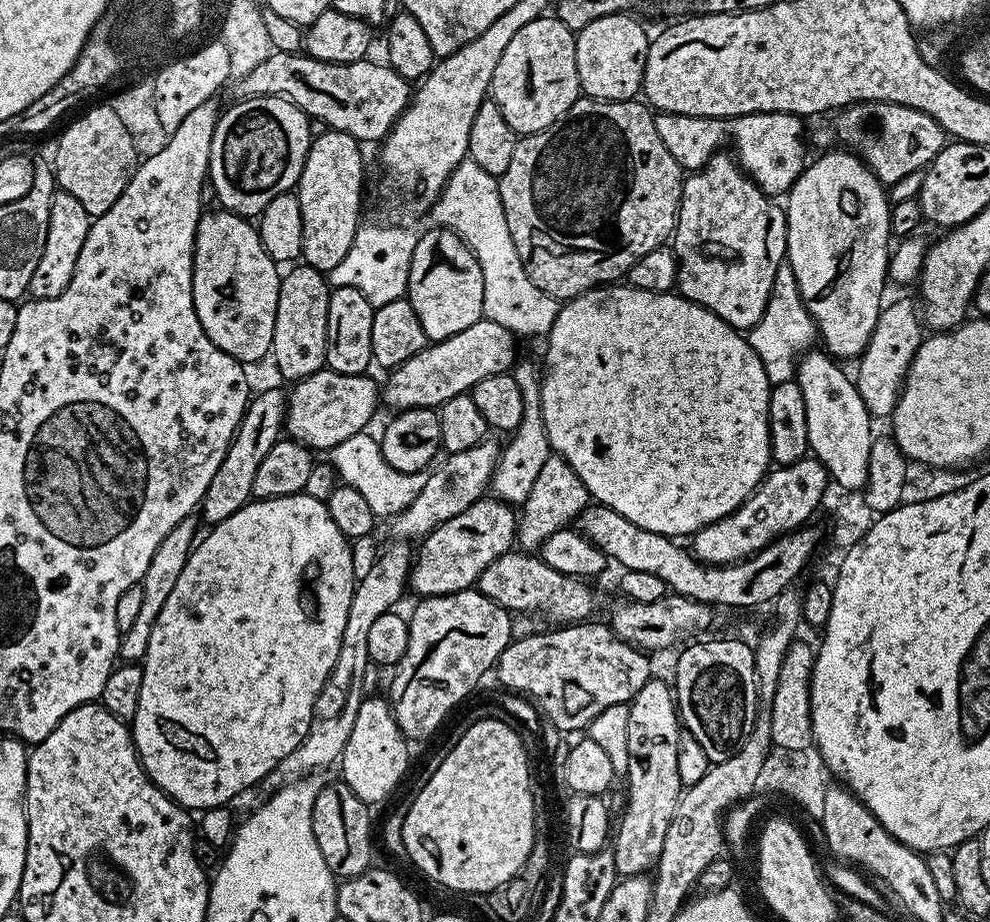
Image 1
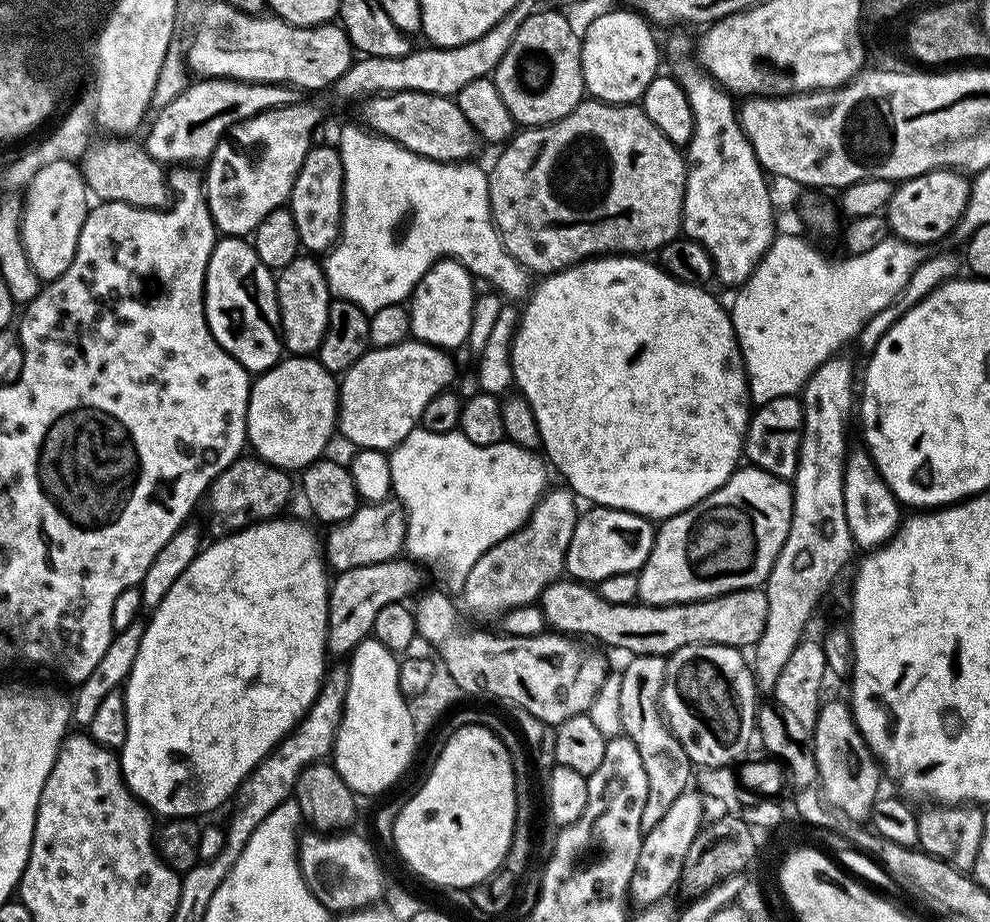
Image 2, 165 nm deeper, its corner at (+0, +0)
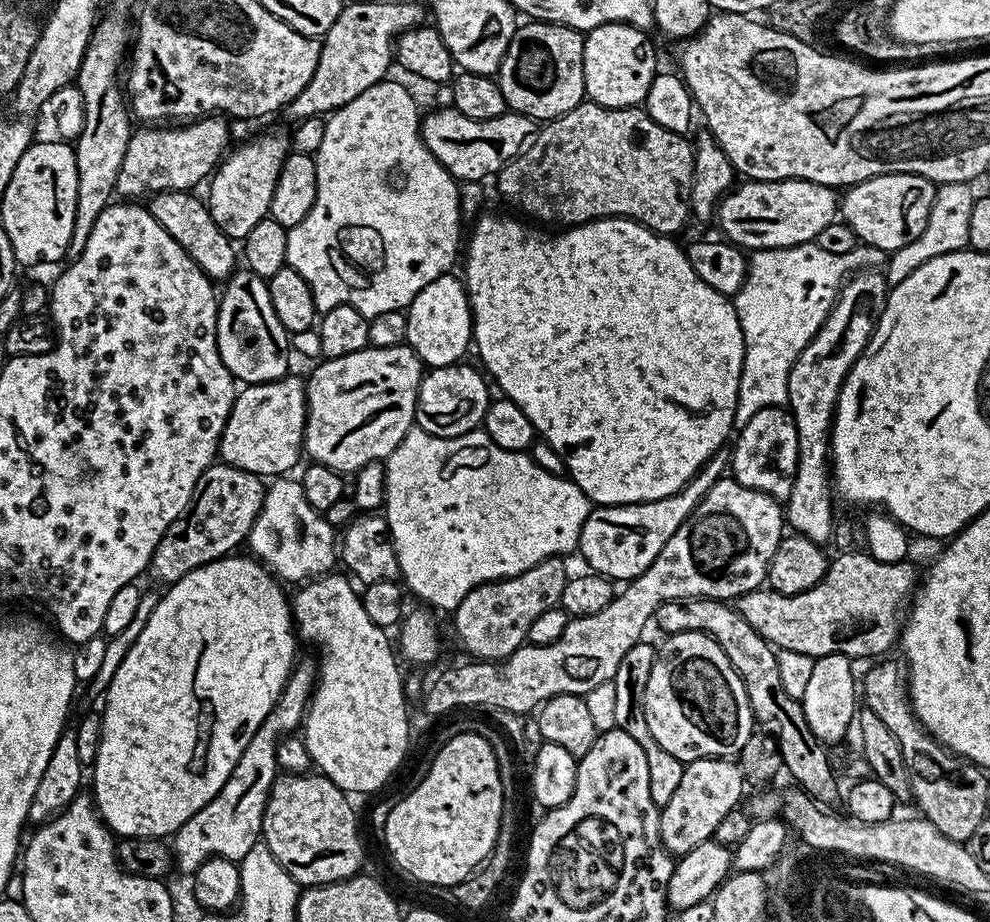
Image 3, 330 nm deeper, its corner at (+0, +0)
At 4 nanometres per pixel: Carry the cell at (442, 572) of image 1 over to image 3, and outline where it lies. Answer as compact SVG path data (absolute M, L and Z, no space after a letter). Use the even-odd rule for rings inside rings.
M299 674L289 679L284 689L280 691L276 705L270 710L270 714L266 714L262 726L258 726L246 750L242 750L242 758L238 758L226 786L222 786L222 790L209 804L202 806L198 814L194 814L176 831L174 860L179 867L181 864L188 874L195 873L199 864L206 862L212 856L221 856L239 862L258 843L264 807L267 806L268 798L272 794L272 786L278 779L276 759L280 741L293 735L303 725L313 691L314 684L311 679L308 681Z

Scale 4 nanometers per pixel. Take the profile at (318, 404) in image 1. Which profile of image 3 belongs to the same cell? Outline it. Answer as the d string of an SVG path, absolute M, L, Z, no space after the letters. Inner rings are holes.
M289 374L283 380L241 387L220 439L219 459L261 478L280 478L299 462L304 452L308 394L303 379Z

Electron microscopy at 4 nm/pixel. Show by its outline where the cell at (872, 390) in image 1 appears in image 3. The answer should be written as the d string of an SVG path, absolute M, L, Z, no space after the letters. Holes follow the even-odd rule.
M942 184L936 189L934 206L930 206L930 222L926 222L926 230L914 238L897 252L891 253L886 260L886 279L889 285L903 282L910 278L922 262L930 262L930 258L938 258L947 252L963 252L968 248L970 238L970 210L974 203L971 187L968 184Z

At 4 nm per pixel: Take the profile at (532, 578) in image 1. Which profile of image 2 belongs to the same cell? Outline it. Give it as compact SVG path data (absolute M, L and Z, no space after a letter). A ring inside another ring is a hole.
M561 578L551 584L540 595L538 607L544 613L549 629L573 638L593 636L612 648L625 648L632 656L669 657L682 646L691 644L717 644L741 650L751 649L762 638L762 630L766 630L766 594L763 587L743 588L737 592L727 592L709 600L695 600L689 604L671 604L670 606L650 606L649 604L611 604L602 598L595 587L587 583Z

